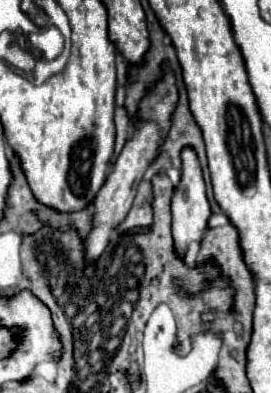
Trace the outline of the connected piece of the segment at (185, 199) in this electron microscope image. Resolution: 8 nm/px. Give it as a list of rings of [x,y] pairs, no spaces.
[[[186,146],[180,154],[182,158],[182,174],[180,174],[180,184],[174,190],[172,196],[172,236],[174,236],[174,244],[176,244],[176,252],[180,258],[184,258],[184,252],[188,248],[190,242],[200,242],[202,234],[208,226],[208,218],[210,218],[210,204],[206,198],[206,188],[204,188],[204,180],[202,180],[202,168],[196,156],[196,150]]]

